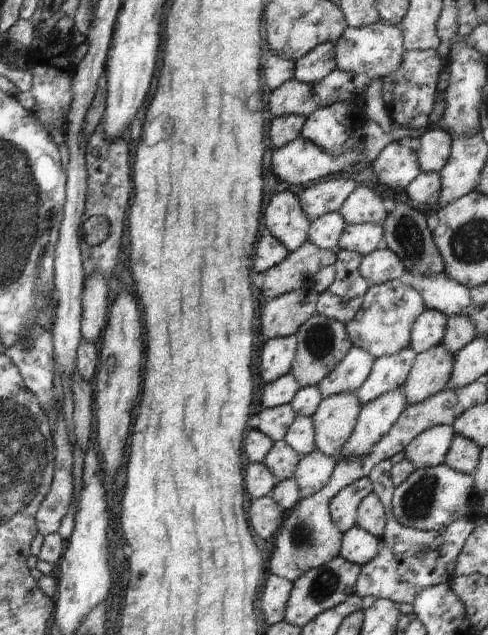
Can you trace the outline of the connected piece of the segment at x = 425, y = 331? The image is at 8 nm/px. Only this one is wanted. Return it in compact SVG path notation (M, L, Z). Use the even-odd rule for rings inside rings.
M425 308L412 324L410 349L419 354L442 344L447 321L448 318L443 313Z

